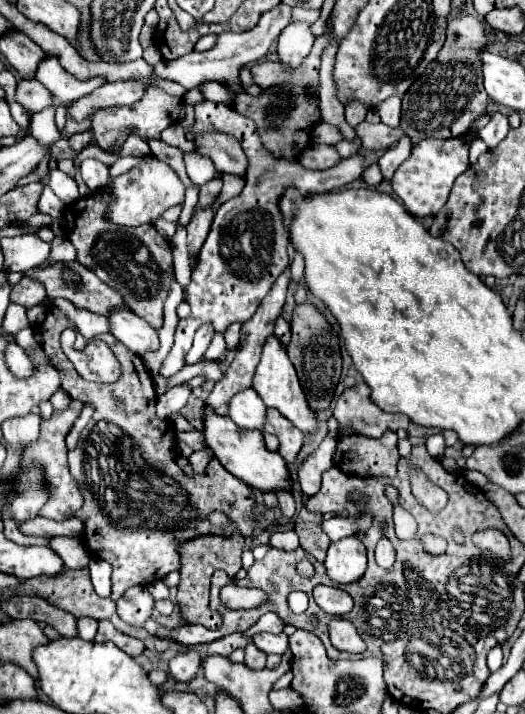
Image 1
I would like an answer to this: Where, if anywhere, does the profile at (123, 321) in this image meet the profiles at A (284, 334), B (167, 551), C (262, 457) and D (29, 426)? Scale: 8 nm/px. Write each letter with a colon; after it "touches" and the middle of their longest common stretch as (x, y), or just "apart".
A: apart
B: touches (125, 344)
C: apart
D: apart

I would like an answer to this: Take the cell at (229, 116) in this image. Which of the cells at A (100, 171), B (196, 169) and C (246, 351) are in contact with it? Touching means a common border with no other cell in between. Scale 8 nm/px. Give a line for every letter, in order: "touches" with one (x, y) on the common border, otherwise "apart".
A: apart
B: apart
C: touches (265, 296)

